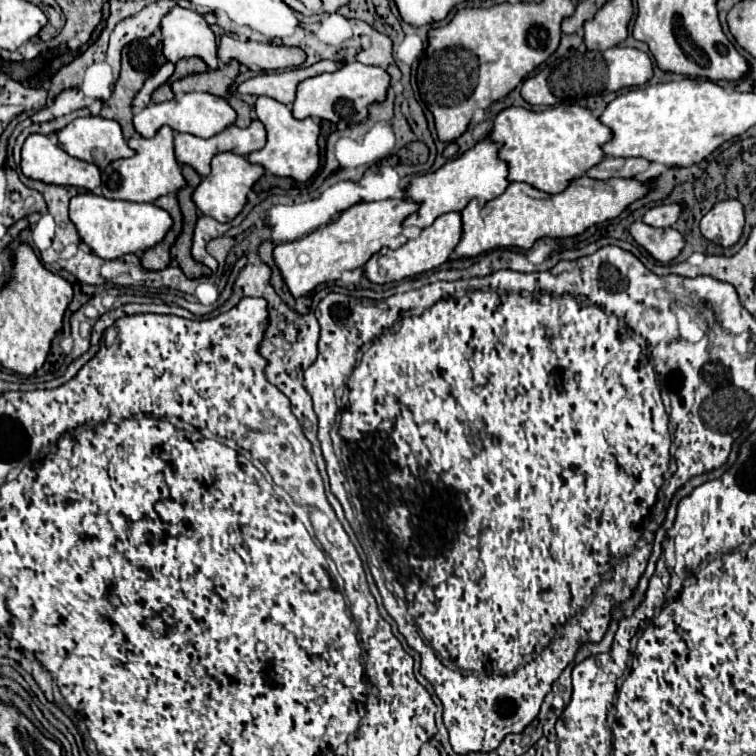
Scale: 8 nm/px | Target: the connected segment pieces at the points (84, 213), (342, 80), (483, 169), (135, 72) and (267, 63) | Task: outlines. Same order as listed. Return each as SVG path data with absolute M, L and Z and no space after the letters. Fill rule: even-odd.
M92 192L76 194L70 200L70 220L74 222L82 242L88 244L90 250L104 260L114 260L130 252L144 252L148 244L156 244L156 240L160 240L160 236L164 236L164 232L168 232L172 226L170 214L154 204L108 200Z
M360 62L344 64L336 72L318 74L314 78L306 78L298 84L296 100L292 104L292 114L302 118L322 118L330 122L344 120L346 124L358 124L368 116L368 106L372 102L382 102L386 98L386 90L390 84L390 76L378 66L366 66Z
M482 140L474 148L466 150L464 154L448 160L436 172L414 176L410 180L410 184L408 184L408 188L406 188L406 200L416 202L420 206L418 206L418 210L414 214L410 214L402 222L402 226L426 228L438 216L442 216L446 212L462 212L462 208L470 200L478 200L478 204L486 204L486 202L494 200L496 196L500 196L504 192L504 188L508 186L508 180L506 180L508 168L504 168L502 160L496 160L498 148L500 146L492 144L490 140Z
M148 36L144 40L136 40L128 46L124 46L122 50L122 70L120 70L120 78L116 80L116 86L112 90L112 96L102 104L100 116L102 118L110 118L116 120L122 126L122 134L126 140L130 140L134 136L134 126L132 126L132 98L138 94L138 90L142 88L144 80L148 76L152 76L162 64L164 64L164 54L160 52L160 40L154 36Z
M224 34L218 44L218 58L222 62L238 60L250 70L260 72L260 70L296 68L306 60L306 54L302 48L288 48L288 46L276 46L276 44L252 42L252 40L240 42L234 36Z

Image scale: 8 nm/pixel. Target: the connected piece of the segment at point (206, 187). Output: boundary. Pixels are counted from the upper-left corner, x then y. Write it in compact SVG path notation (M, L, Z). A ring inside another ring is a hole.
M234 152L216 154L212 158L212 172L206 178L202 178L202 182L192 194L192 200L202 214L212 216L218 222L230 222L240 214L240 210L246 204L246 194L262 174L264 168L258 164L250 164L244 156L238 156Z

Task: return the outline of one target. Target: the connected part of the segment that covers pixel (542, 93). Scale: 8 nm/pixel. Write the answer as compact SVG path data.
M542 66L534 76L528 76L522 84L522 98L528 104L546 104L546 106L554 106L558 102L558 98L552 94L550 86L548 86L548 76L550 76L550 68Z

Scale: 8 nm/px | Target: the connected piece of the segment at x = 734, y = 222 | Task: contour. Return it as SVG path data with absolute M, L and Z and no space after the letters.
M730 198L714 204L700 220L700 230L708 240L722 246L736 244L744 230L744 208L740 200Z

